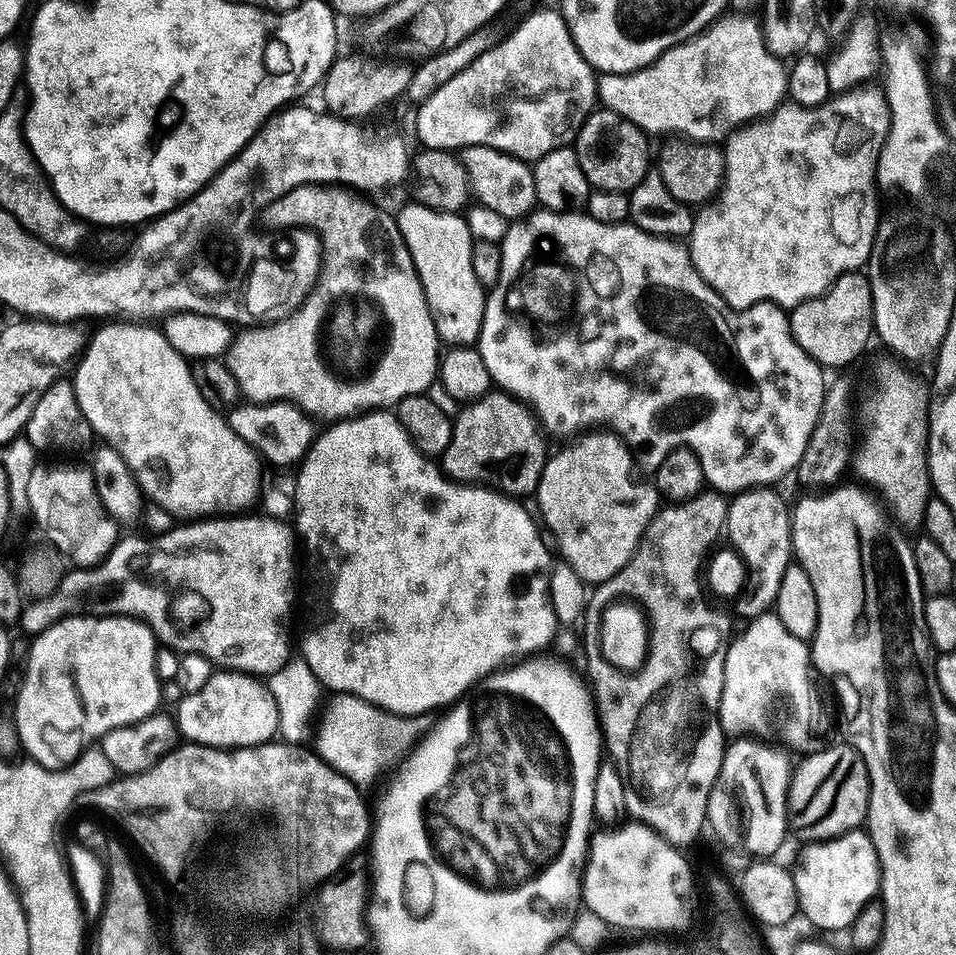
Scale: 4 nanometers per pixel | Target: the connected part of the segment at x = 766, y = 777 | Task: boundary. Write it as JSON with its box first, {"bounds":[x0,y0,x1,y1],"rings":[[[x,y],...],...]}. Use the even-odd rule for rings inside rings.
{"bounds":[707,738,794,858],"rings":[[[736,738],[731,741],[724,749],[724,757],[722,758],[722,770],[718,774],[718,778],[714,782],[714,786],[710,790],[710,798],[708,799],[708,818],[707,823],[710,828],[716,831],[716,836],[721,840],[724,846],[739,846],[745,848],[753,858],[772,858],[777,854],[776,851],[784,844],[784,839],[789,839],[790,829],[788,826],[788,784],[792,781],[792,774],[794,771],[794,760],[792,762],[791,758],[788,757],[789,753],[785,751],[783,747],[777,746],[772,742],[765,742],[760,738]],[[756,768],[768,768],[764,773],[759,776],[756,773]]]}

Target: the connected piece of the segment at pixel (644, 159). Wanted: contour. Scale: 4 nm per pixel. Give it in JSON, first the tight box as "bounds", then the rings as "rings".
{"bounds":[574,110,650,193],"rings":[[[593,110],[586,118],[584,125],[580,127],[574,147],[578,162],[582,166],[582,174],[586,174],[588,183],[593,189],[601,188],[602,190],[631,193],[632,188],[638,186],[638,182],[642,182],[642,178],[650,170],[648,143],[650,143],[649,137],[634,122],[607,110]]]}

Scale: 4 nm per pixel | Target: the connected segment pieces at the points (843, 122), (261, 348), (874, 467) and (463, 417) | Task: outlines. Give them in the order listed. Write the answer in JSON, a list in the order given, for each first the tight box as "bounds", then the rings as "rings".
[{"bounds":[686,82,890,310],"rings":[[[868,82],[848,92],[833,95],[825,104],[817,108],[804,108],[800,104],[785,102],[774,109],[763,122],[755,126],[745,126],[732,133],[723,145],[725,156],[724,183],[711,206],[704,206],[695,213],[692,231],[686,240],[688,253],[692,255],[698,274],[713,288],[732,308],[737,310],[749,308],[755,304],[777,304],[785,310],[797,308],[812,296],[820,296],[840,276],[848,272],[859,272],[872,257],[872,247],[876,241],[876,230],[882,221],[880,208],[876,205],[876,167],[886,134],[890,126],[888,103],[884,97],[883,87]]]},{"bounds":[226,184,442,422],"rings":[[[307,184],[298,186],[275,200],[267,208],[263,209],[262,220],[265,225],[279,230],[312,229],[319,233],[323,248],[323,267],[313,285],[311,292],[301,302],[300,307],[294,309],[288,316],[280,320],[261,323],[258,327],[248,328],[245,332],[237,331],[232,338],[232,345],[226,353],[226,363],[230,374],[240,387],[241,397],[253,404],[275,404],[287,402],[307,412],[317,421],[335,422],[347,420],[373,410],[388,410],[406,399],[407,396],[418,396],[429,391],[431,384],[435,385],[438,380],[438,365],[442,355],[442,341],[436,332],[434,318],[430,314],[430,306],[426,302],[426,294],[422,282],[416,273],[414,262],[410,258],[410,250],[402,238],[402,234],[396,225],[395,215],[390,211],[383,212],[376,204],[371,204],[371,199],[357,194],[344,186],[325,186],[323,184]]]},{"bounds":[854,359,930,529],"rings":[[[895,359],[876,364],[876,385],[864,400],[864,424],[854,448],[855,479],[878,493],[897,524],[919,529],[930,499],[928,478],[929,389]]]},{"bounds":[442,390,550,498],"rings":[[[503,390],[488,392],[459,410],[452,422],[450,446],[442,457],[445,476],[461,484],[494,488],[513,498],[531,497],[550,455],[549,441],[536,413]]]}]

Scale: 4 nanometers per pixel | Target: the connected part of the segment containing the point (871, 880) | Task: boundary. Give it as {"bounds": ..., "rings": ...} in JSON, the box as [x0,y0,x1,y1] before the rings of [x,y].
{"bounds":[792,830,880,932],"rings":[[[857,830],[836,836],[833,840],[818,840],[803,845],[800,857],[796,860],[796,868],[792,872],[794,886],[800,903],[798,912],[812,923],[813,929],[825,928],[828,932],[836,932],[839,928],[851,929],[852,923],[868,902],[880,890],[880,863],[878,854],[874,850],[874,842],[867,831]]]}

